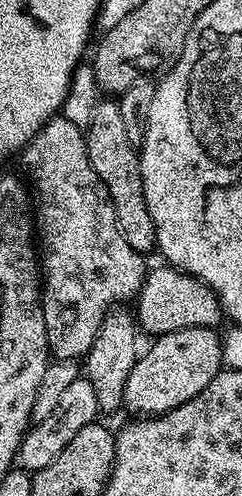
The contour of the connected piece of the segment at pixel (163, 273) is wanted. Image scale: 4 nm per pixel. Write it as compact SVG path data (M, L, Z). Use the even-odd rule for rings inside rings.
M160 264L148 271L135 299L138 327L149 336L175 332L179 328L217 328L223 322L223 311L215 292L198 278L184 274L168 264Z

